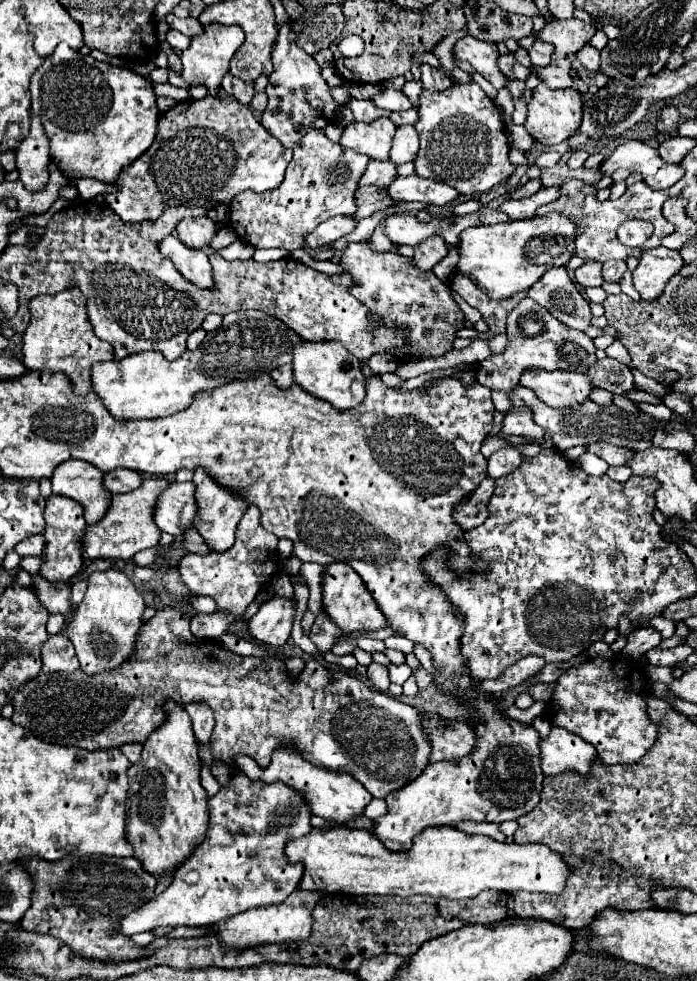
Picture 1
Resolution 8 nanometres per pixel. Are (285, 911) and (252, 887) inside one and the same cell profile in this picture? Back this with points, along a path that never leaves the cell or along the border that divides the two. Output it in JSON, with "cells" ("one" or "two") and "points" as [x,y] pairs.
{"cells":"two","points":[[211,927],[215,923],[227,920],[236,914],[247,912],[255,907],[278,905],[299,889]]}

